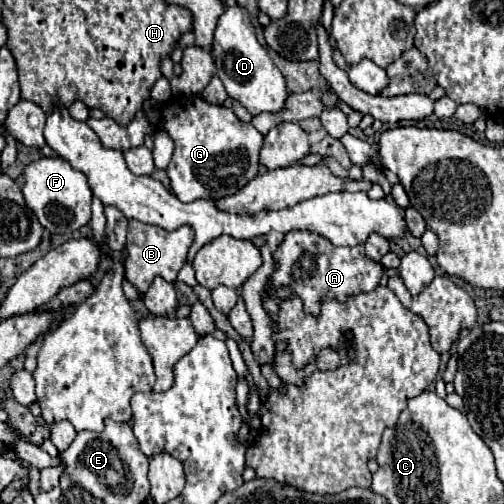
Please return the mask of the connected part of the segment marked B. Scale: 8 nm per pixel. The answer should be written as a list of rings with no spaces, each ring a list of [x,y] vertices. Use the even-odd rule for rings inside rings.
[[[130,221],[128,225],[128,259],[126,259],[126,279],[138,289],[138,293],[146,293],[152,279],[160,275],[168,283],[176,281],[176,275],[180,267],[186,263],[186,253],[192,245],[194,233],[190,231],[190,225],[182,225],[176,231],[164,231],[160,227],[142,223],[142,221]]]

